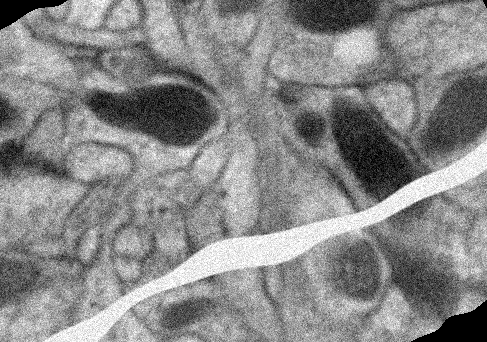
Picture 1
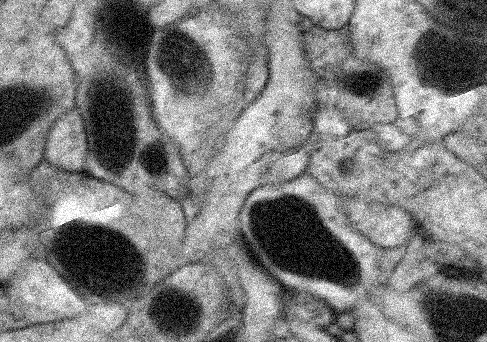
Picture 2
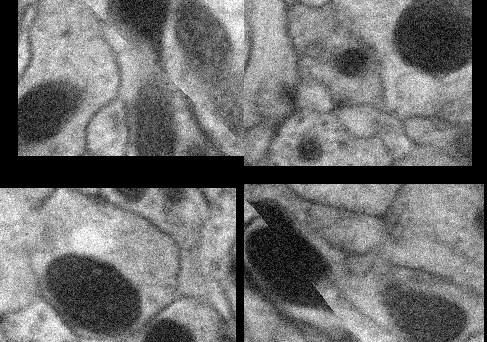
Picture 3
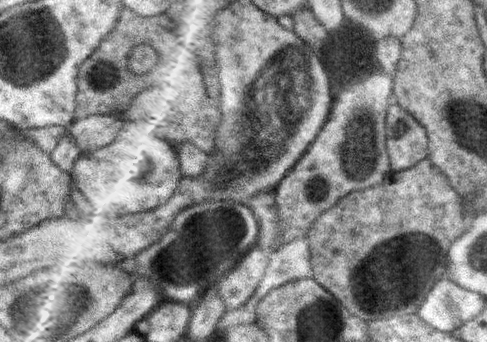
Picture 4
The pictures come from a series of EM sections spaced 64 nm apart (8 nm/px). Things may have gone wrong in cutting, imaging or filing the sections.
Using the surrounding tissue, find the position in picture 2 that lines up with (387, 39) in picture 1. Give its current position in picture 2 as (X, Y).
(43, 212)

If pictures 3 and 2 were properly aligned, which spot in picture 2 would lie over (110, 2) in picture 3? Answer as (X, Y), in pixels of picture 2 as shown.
(94, 34)

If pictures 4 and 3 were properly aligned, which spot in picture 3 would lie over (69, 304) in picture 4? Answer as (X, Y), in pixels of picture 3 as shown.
(394, 298)

